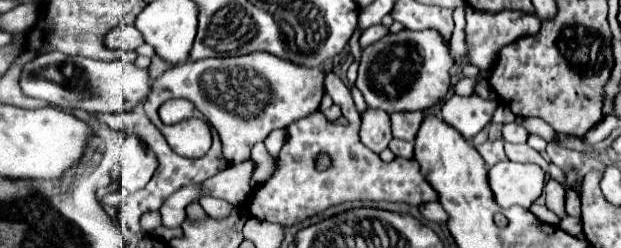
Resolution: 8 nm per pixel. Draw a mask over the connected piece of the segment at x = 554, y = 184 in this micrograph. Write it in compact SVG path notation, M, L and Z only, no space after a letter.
M548 179L548 183L544 185L544 193L546 193L546 207L552 209L558 217L564 217L564 187L556 181L556 179Z

